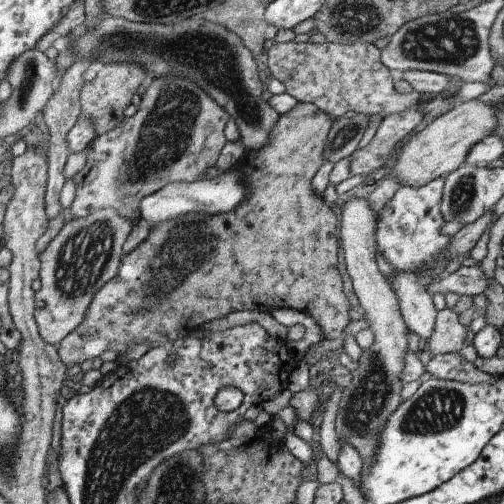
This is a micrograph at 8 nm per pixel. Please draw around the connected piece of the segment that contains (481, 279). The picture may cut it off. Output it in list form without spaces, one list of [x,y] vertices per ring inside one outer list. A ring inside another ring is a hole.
[[[479,266],[458,267],[452,274],[439,278],[431,283],[427,290],[433,295],[436,292],[456,292],[457,294],[481,294],[487,286],[487,280]]]

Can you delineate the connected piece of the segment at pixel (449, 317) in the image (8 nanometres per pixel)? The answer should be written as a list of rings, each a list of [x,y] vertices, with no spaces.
[[[441,309],[436,312],[434,327],[427,340],[429,352],[445,354],[458,352],[465,340],[465,327],[459,322],[458,316],[451,309]]]

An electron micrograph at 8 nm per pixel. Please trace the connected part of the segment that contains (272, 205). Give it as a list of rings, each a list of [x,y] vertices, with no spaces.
[[[297,103],[289,112],[280,114],[273,123],[272,129],[268,132],[268,141],[261,150],[252,150],[252,152],[243,153],[235,164],[229,168],[237,168],[242,184],[247,184],[248,195],[230,211],[226,213],[185,213],[181,216],[169,219],[165,222],[154,224],[149,229],[145,240],[137,245],[128,254],[123,255],[121,262],[118,264],[118,271],[113,278],[109,279],[93,295],[89,306],[84,312],[81,322],[58,344],[58,357],[69,368],[74,364],[80,364],[83,360],[89,360],[99,356],[105,350],[112,350],[115,353],[121,353],[124,349],[137,346],[137,344],[147,344],[147,346],[156,347],[159,342],[173,341],[177,337],[187,337],[192,334],[198,327],[207,321],[219,319],[231,314],[233,309],[249,309],[271,313],[276,308],[291,308],[308,314],[315,320],[322,338],[333,340],[341,336],[341,330],[347,324],[348,317],[348,300],[345,298],[345,290],[341,285],[341,277],[335,267],[337,264],[337,218],[329,204],[324,203],[317,195],[313,194],[311,181],[317,169],[322,164],[322,150],[324,148],[325,137],[328,136],[328,130],[332,125],[330,116],[319,110],[311,103]]]

